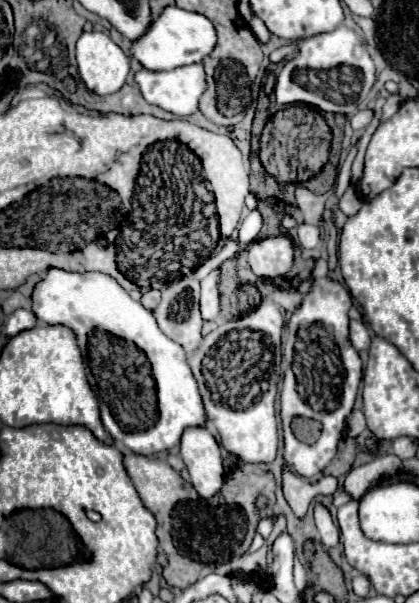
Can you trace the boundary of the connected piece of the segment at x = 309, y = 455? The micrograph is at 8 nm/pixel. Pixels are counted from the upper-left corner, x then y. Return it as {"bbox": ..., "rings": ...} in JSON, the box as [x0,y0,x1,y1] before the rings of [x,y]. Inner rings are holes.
{"bbox":[281,278,361,478],"rings":[[[321,278],[315,280],[311,292],[303,296],[301,306],[293,312],[287,324],[287,342],[283,346],[283,360],[287,362],[287,370],[281,390],[285,462],[305,478],[319,476],[333,460],[359,390],[361,358],[349,342],[349,308],[349,290],[331,278]],[[293,416],[307,416],[323,424],[321,436],[315,444],[301,448],[301,442],[291,432]]]}

